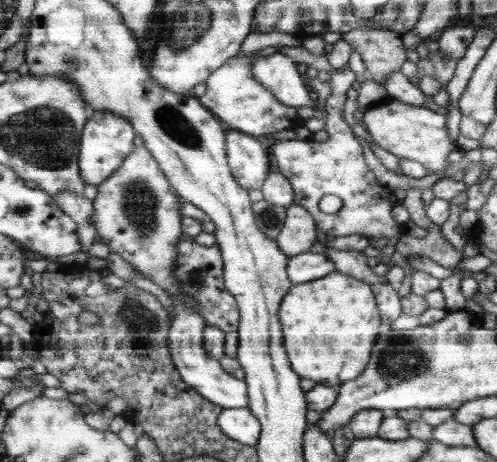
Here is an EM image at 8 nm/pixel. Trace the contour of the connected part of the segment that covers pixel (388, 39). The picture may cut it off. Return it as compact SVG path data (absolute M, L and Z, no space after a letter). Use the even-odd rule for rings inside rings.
M368 26L342 33L341 40L360 54L367 77L382 87L407 60L402 35L394 30Z

